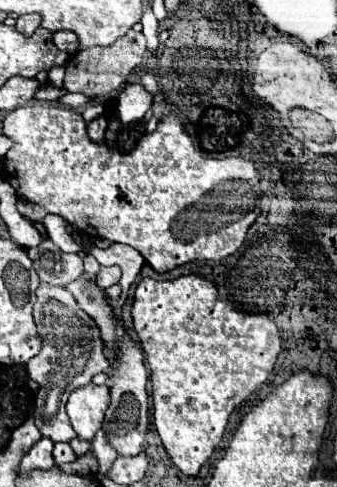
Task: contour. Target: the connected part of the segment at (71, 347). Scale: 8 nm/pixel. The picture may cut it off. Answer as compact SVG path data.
M42 284L36 290L36 296L38 300L34 304L34 322L38 326L42 350L26 364L28 376L40 384L36 394L34 422L38 424L40 434L52 442L70 442L76 438L76 432L70 426L68 414L64 412L66 398L72 390L76 390L76 386L84 386L96 374L108 370L110 362L104 356L104 342L96 322L84 310L80 312L80 306L66 288Z

